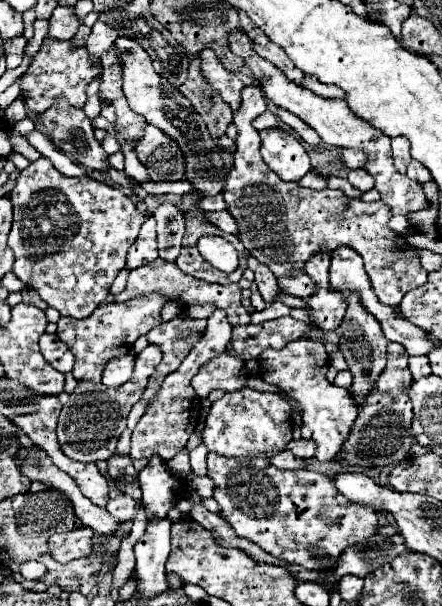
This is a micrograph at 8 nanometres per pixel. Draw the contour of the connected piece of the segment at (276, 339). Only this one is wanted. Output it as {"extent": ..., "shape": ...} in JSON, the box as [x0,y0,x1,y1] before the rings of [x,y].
{"extent":[226,316,320,360],"shape":[[[292,316],[268,320],[262,324],[246,324],[246,326],[234,326],[232,340],[226,346],[226,354],[232,354],[236,358],[254,360],[258,358],[266,348],[284,348],[290,340],[296,340],[300,336],[308,334],[308,338],[320,340],[318,332],[312,332],[308,324],[294,320]]]}

